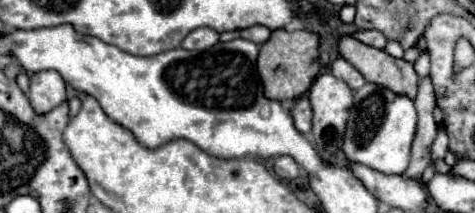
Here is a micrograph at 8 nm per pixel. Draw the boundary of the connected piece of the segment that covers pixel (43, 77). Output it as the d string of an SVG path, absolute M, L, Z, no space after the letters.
M39 71L31 75L31 91L29 91L31 107L43 115L53 107L59 107L67 101L65 81L57 71Z

